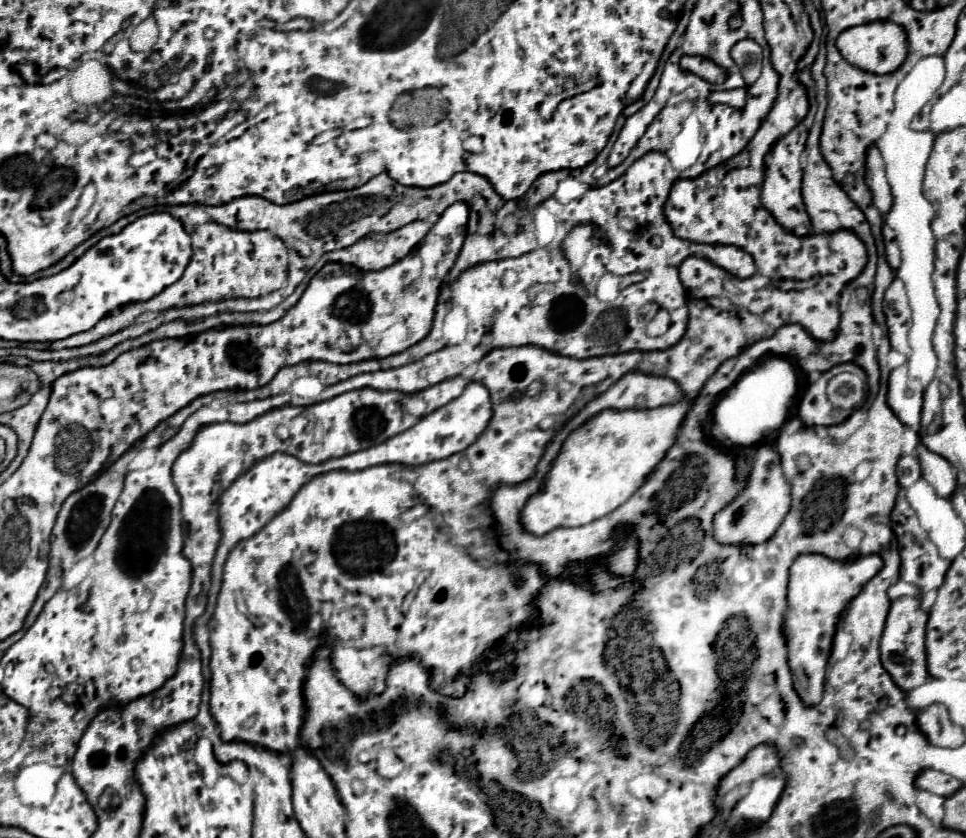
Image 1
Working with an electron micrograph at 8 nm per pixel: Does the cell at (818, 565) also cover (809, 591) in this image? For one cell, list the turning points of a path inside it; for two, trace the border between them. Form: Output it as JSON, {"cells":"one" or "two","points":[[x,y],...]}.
{"cells":"one","points":[[820,578]]}

